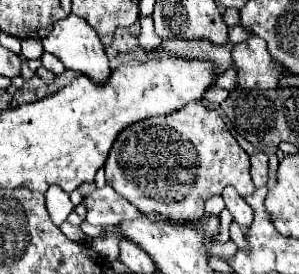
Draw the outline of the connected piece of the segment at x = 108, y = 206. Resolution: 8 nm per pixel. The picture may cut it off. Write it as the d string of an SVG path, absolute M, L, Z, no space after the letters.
M112 186L96 188L88 198L84 198L88 206L86 220L90 224L104 224L104 226L116 226L122 220L130 220L138 216L138 208L134 208L128 200L120 198L112 190Z

